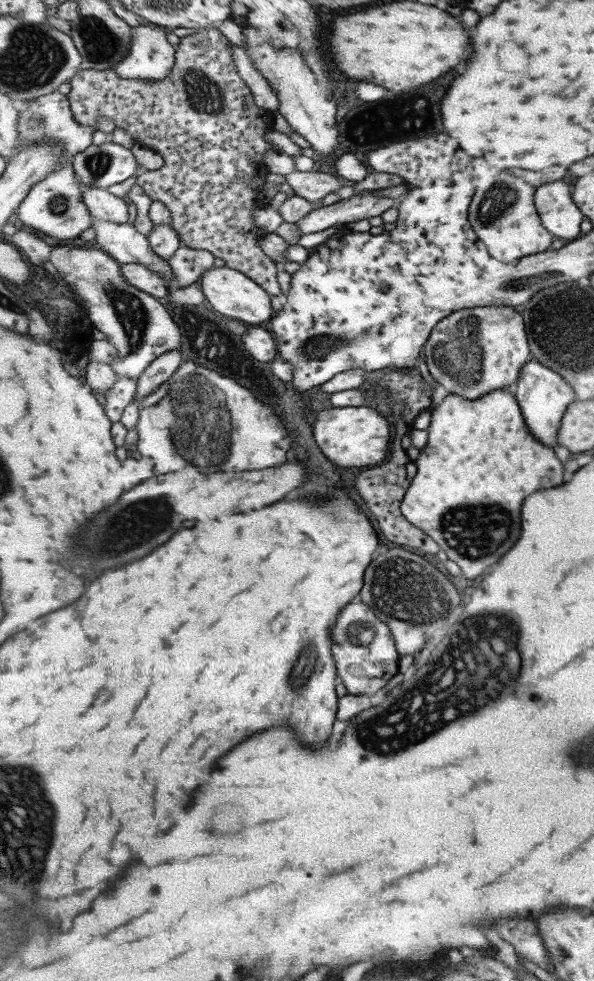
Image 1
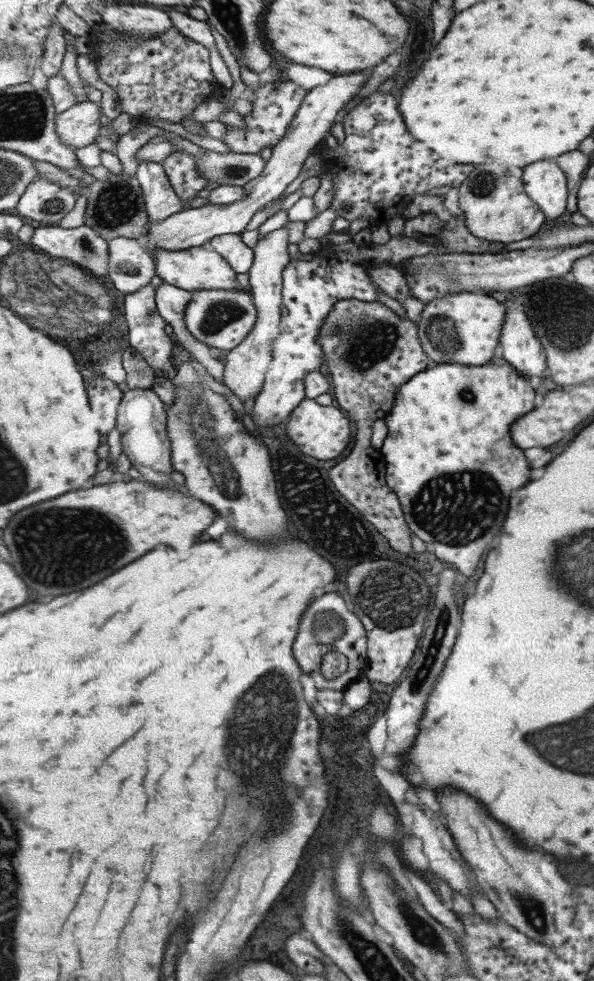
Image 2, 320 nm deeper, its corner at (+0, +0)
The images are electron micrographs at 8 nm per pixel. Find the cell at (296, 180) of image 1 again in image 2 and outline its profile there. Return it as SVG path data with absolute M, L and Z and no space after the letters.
M206 150L201 158L195 157L198 173L212 182L229 186L245 186L258 177L267 162L257 154L241 154L229 151L219 154L213 150Z

